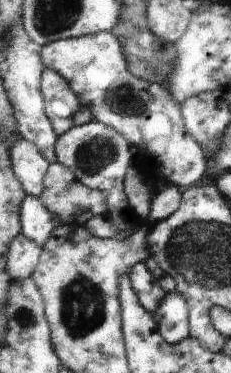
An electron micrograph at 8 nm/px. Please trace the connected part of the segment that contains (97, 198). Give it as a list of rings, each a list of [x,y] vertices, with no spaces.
[[[51,163],[44,180],[44,187],[44,193],[41,193],[39,199],[48,207],[49,213],[55,217],[55,221],[58,220],[61,224],[86,225],[92,217],[105,216],[108,212],[105,195],[101,191],[89,189],[83,182],[79,182],[72,170],[61,163]]]

